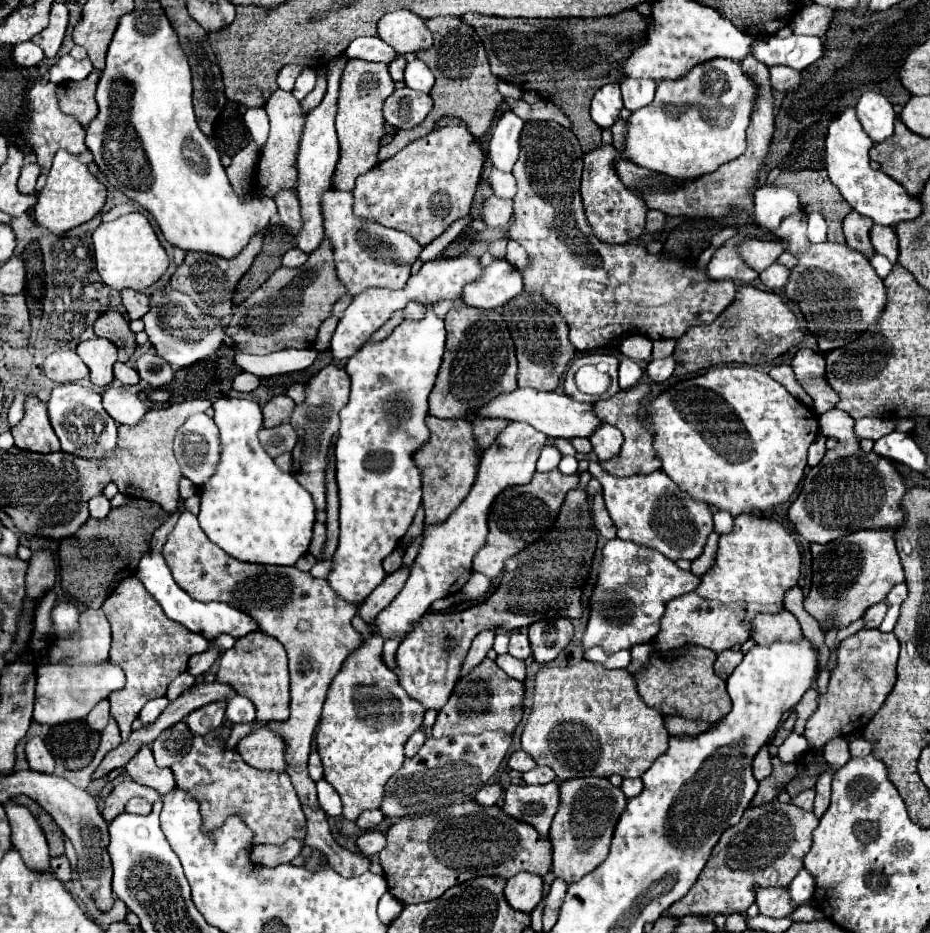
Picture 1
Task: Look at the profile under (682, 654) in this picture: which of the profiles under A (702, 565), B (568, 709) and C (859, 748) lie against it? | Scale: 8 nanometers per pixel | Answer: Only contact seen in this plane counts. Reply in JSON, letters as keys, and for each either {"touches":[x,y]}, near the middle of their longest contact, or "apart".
{"A":"apart","B":{"touches":[643,699]},"C":"apart"}

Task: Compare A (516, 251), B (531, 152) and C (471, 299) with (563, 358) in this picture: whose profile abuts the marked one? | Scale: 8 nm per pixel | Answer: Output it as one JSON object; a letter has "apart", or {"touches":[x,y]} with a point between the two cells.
{"A":"apart","B":{"touches":[558,313]},"C":{"touches":[510,300]}}

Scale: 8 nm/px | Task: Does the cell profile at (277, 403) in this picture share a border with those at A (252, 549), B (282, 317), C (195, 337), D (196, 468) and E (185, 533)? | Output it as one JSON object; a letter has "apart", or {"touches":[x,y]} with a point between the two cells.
{"A":{"touches":[262,415]},"B":"apart","C":"apart","D":"apart","E":"apart"}

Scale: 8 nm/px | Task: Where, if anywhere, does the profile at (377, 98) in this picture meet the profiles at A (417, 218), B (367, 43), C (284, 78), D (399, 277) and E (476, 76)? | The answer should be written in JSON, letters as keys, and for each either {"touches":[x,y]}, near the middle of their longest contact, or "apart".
{"A":{"touches":[362,174]},"B":{"touches":[368,60]},"C":"apart","D":{"touches":[341,190]},"E":{"touches":[377,154]}}

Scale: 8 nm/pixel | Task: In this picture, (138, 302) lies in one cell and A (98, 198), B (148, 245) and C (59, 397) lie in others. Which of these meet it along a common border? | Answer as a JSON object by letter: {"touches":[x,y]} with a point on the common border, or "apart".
{"A":"apart","B":{"touches":[133,290]},"C":"apart"}

